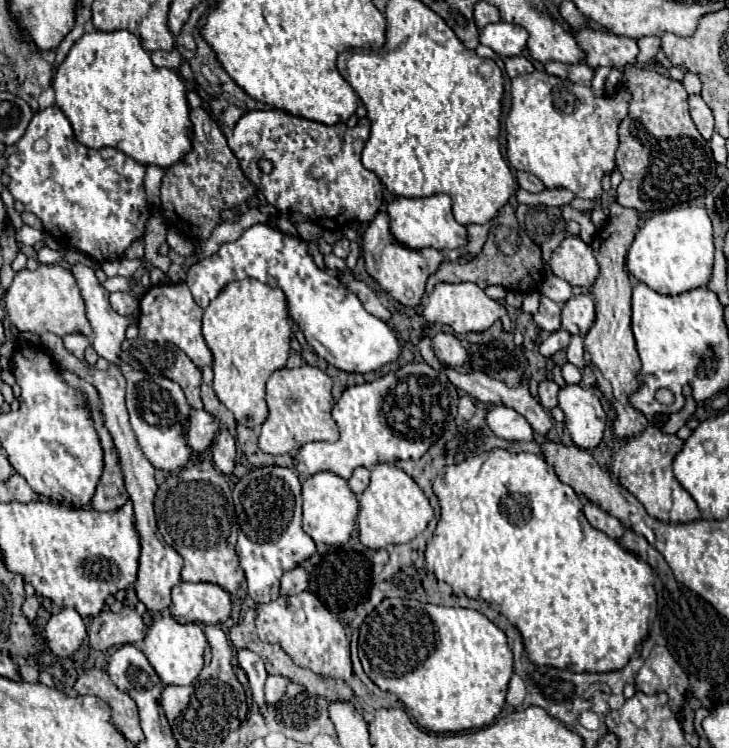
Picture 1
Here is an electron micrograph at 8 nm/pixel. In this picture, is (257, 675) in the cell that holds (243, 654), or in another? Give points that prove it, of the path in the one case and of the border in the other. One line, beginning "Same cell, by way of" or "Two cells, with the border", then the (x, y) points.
Same cell, by way of (247, 666)

